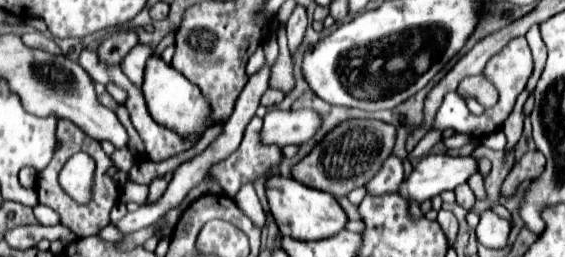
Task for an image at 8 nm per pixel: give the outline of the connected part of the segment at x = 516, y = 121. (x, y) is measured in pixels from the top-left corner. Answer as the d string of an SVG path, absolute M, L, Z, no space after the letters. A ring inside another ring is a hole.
M522 92L516 106L514 106L514 112L510 114L510 118L504 122L502 126L502 132L506 134L506 148L504 148L504 154L510 154L510 150L516 146L516 142L520 140L522 136L522 128L524 128L524 102L528 98L528 92Z

